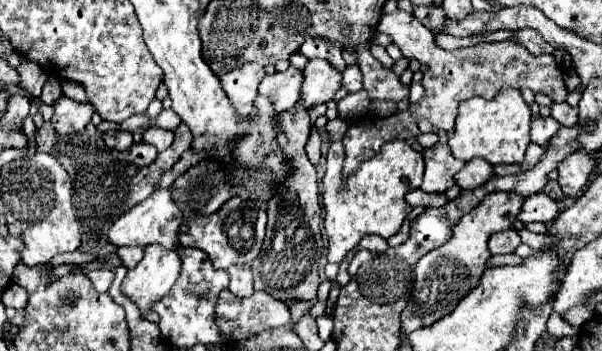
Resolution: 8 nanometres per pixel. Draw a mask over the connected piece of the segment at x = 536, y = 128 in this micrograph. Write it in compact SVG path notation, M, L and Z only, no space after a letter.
M551 116L549 118L533 118L531 122L531 142L540 146L544 146L549 142L549 138L553 138L557 132L559 132L561 124L557 120L553 120Z

